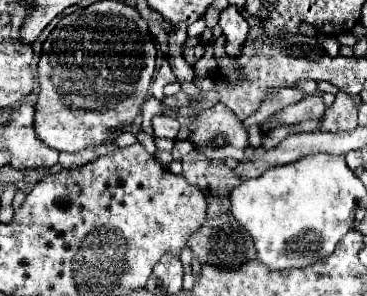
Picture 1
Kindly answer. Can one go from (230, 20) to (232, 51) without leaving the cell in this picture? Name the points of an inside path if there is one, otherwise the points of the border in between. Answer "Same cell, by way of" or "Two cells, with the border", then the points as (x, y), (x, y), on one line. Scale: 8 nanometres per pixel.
Same cell, by way of (233, 36)

